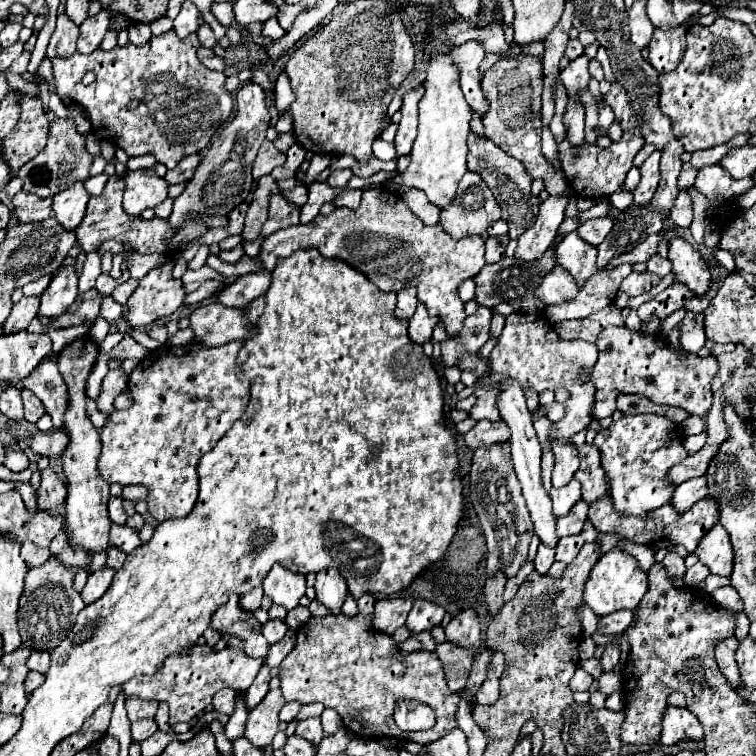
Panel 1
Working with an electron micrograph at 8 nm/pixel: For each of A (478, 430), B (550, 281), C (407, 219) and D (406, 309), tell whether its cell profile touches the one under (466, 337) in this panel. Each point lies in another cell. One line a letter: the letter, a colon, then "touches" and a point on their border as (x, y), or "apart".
A: apart
B: apart
C: touches (459, 329)
D: apart

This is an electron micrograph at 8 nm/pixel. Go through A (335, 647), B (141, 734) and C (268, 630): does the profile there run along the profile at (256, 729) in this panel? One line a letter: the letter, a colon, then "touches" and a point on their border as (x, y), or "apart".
A: touches (282, 694)
B: apart
C: apart

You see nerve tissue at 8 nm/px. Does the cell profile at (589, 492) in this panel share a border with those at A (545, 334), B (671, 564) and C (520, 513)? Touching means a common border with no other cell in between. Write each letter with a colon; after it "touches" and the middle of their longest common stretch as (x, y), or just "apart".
A: touches (576, 433)
B: apart
C: apart

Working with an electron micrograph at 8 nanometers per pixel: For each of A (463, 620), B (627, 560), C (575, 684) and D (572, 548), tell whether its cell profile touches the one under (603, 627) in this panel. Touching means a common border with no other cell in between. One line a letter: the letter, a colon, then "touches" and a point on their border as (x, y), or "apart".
A: apart
B: touches (616, 611)
C: apart
D: apart

